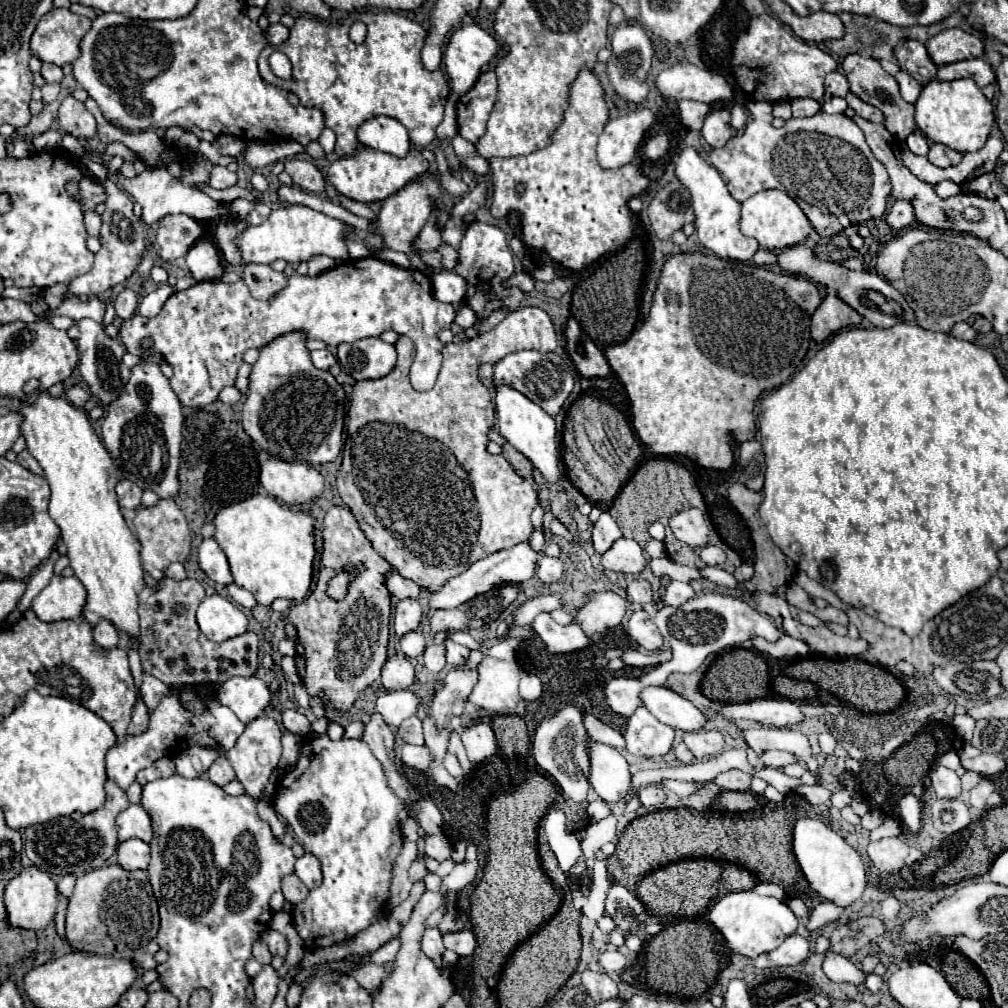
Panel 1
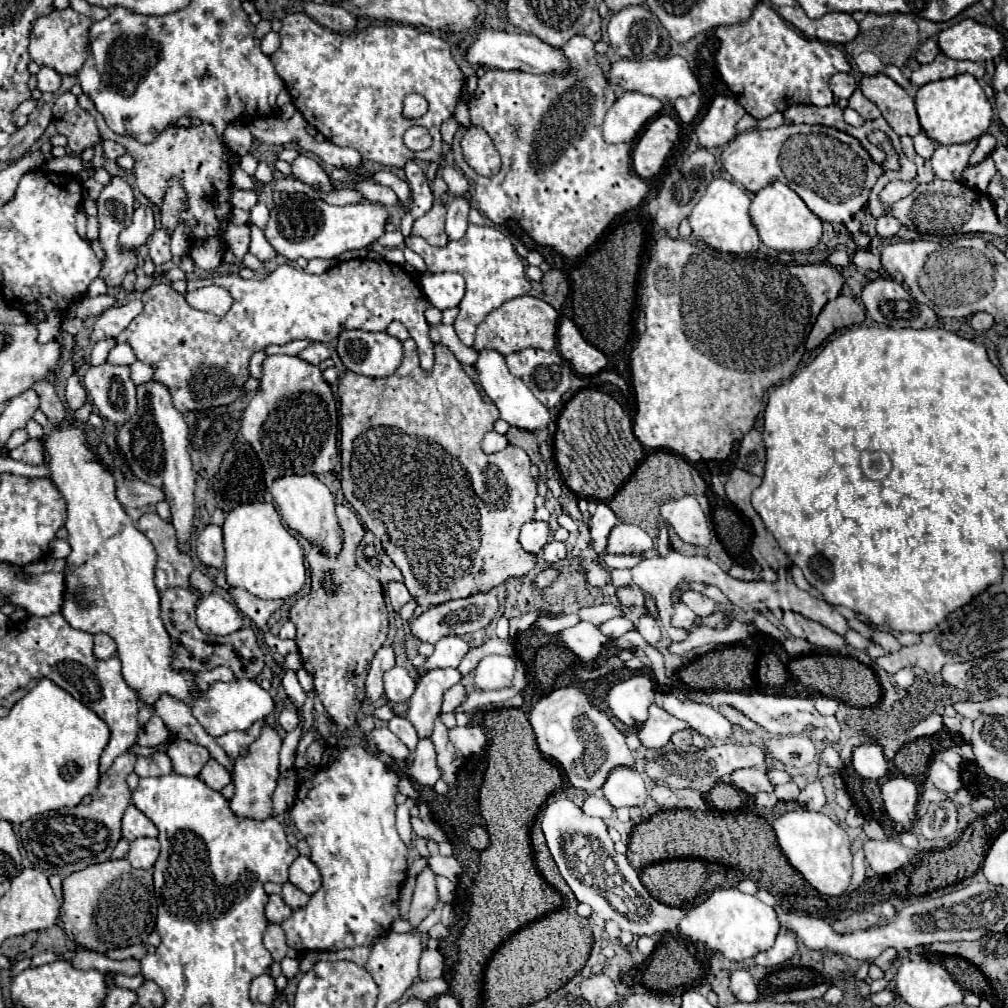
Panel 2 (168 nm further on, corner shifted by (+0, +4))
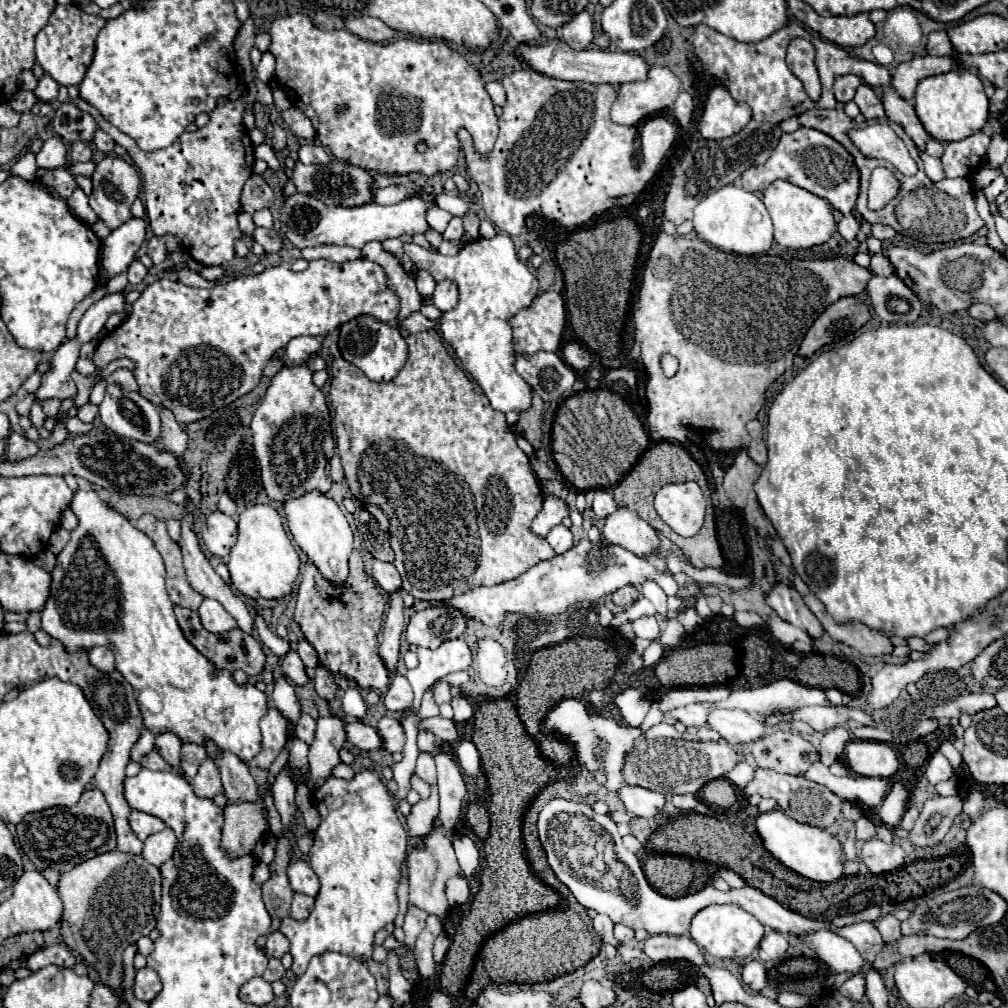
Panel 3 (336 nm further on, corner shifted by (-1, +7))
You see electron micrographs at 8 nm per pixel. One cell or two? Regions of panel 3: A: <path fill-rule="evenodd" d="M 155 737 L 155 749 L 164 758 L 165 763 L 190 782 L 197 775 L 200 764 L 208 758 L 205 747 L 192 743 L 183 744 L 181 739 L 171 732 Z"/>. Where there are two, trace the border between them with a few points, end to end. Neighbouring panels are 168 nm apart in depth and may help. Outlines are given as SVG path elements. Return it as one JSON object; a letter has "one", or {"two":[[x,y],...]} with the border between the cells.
{"A":{"two":[[183,744],[180,747],[180,765],[185,775]]}}

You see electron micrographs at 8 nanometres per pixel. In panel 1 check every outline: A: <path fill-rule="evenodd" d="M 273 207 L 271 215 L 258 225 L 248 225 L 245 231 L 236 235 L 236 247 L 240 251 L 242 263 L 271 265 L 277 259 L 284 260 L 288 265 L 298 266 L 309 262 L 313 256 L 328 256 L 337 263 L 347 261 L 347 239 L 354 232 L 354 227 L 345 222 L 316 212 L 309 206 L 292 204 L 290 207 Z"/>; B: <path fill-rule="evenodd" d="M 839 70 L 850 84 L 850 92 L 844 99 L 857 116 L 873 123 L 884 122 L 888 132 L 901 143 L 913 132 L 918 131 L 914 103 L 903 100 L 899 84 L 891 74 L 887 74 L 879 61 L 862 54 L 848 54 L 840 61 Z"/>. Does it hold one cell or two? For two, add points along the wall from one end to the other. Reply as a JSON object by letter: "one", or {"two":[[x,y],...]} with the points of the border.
{"A":"one","B":{"two":[[850,91],[864,101],[874,105],[882,114],[884,121]]}}

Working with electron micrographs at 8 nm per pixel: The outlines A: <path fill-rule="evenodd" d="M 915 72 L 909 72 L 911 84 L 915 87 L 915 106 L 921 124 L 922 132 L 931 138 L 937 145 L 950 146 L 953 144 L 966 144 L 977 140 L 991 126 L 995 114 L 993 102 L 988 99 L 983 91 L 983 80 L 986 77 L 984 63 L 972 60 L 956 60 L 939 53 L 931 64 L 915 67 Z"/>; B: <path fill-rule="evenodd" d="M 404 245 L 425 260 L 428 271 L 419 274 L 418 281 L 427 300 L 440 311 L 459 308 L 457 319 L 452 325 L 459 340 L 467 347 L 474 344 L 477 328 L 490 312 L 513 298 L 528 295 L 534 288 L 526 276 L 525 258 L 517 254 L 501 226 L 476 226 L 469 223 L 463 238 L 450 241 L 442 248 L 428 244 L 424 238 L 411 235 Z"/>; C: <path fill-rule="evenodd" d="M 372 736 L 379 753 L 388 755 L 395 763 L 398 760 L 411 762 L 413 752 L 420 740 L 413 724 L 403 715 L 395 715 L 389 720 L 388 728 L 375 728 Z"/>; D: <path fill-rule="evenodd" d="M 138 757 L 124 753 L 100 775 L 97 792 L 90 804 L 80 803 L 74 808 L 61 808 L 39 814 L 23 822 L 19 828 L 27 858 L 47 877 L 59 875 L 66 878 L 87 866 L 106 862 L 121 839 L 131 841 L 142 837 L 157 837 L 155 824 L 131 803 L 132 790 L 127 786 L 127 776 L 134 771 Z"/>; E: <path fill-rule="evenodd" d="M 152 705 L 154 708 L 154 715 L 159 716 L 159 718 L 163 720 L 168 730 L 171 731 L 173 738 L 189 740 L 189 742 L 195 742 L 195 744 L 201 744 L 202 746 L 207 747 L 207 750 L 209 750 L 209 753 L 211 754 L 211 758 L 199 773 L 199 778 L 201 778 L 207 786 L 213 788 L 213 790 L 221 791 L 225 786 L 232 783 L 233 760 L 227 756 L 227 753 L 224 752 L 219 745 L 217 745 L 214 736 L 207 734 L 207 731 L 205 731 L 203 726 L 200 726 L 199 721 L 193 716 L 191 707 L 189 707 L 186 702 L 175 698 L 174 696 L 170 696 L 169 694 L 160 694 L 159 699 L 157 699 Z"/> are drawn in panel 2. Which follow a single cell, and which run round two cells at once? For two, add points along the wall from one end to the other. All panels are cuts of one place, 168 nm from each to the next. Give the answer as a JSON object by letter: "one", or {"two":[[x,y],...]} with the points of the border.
{"A":{"two":[[981,82],[970,73],[965,72],[929,81],[915,88]]},"B":{"two":[[428,271],[456,271],[464,279],[464,294],[458,307]]},"C":{"two":[[387,729],[394,733],[412,752]]},"D":{"two":[[131,803],[123,811],[120,819],[122,838]]},"E":{"two":[[211,757],[222,763],[231,773]]}}

